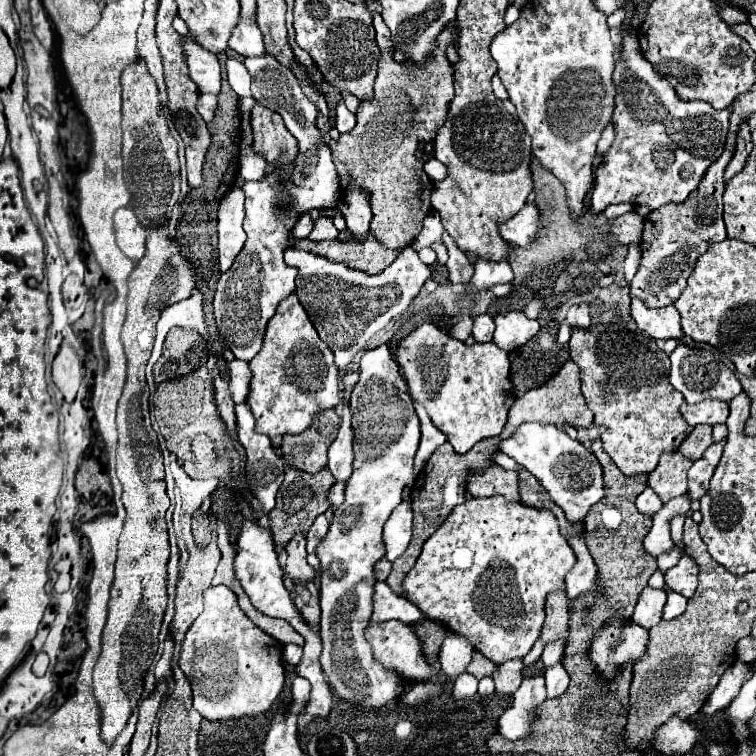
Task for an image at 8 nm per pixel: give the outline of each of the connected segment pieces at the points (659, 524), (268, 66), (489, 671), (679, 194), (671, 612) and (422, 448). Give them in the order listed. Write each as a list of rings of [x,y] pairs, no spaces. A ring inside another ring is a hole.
[[[682,496],[676,500],[670,500],[668,504],[662,506],[660,512],[656,512],[654,516],[654,526],[650,528],[650,532],[644,538],[644,550],[648,552],[648,556],[658,558],[664,552],[670,552],[674,548],[672,536],[670,536],[670,520],[676,514],[684,514],[690,510],[690,498]]]
[[[270,54],[246,58],[244,65],[252,76],[252,98],[284,118],[286,128],[296,136],[300,148],[300,154],[294,162],[294,172],[288,178],[276,172],[258,182],[242,184],[242,190],[246,194],[244,230],[248,234],[248,240],[244,244],[244,250],[236,256],[232,270],[224,272],[216,284],[214,318],[218,324],[218,332],[236,359],[249,362],[262,347],[264,328],[276,312],[278,302],[294,294],[296,290],[294,280],[298,270],[286,266],[282,258],[294,222],[302,212],[310,208],[336,206],[340,198],[340,188],[330,148],[322,142],[320,130],[314,124],[318,110],[300,90],[298,78],[292,74],[292,70],[276,62],[276,58],[272,58]],[[282,180],[286,182],[284,186],[278,184]]]
[[[474,652],[472,662],[468,664],[466,672],[470,672],[472,676],[476,676],[478,680],[482,680],[484,676],[492,676],[496,672],[496,666],[488,658],[484,658],[480,652]]]
[[[626,32],[614,68],[614,144],[594,174],[590,206],[602,212],[608,204],[648,206],[656,210],[670,202],[684,202],[698,188],[708,166],[716,162],[716,122],[726,122],[730,110],[714,110],[706,102],[682,102],[642,56],[638,38]]]
[[[670,590],[662,618],[664,618],[664,620],[672,620],[672,618],[680,616],[680,614],[686,610],[686,602],[688,602],[688,600],[686,600],[682,594],[676,594],[676,592]]]
[[[416,404],[416,414],[420,418],[422,436],[420,436],[420,446],[418,446],[418,452],[416,452],[416,458],[414,458],[414,466],[416,466],[416,470],[422,470],[428,462],[428,458],[432,456],[432,452],[446,440],[446,436],[430,422],[426,410],[420,404]]]

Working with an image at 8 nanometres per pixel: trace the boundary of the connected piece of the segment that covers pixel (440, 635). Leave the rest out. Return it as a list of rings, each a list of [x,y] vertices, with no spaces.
[[[424,620],[424,622],[416,622],[416,634],[420,634],[420,638],[424,640],[424,656],[438,664],[438,650],[446,636],[446,630],[438,628],[430,620]]]

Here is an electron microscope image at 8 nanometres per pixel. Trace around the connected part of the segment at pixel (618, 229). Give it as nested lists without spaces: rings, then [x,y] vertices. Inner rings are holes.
[[[628,212],[610,220],[608,236],[614,238],[618,244],[630,246],[630,244],[640,244],[642,232],[644,232],[644,218],[638,212]]]

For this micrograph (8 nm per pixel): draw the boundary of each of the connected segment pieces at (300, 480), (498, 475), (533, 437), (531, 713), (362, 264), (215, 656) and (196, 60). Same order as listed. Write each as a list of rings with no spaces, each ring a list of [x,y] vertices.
[[[290,466],[286,468],[286,478],[284,478],[284,482],[282,482],[278,494],[276,494],[276,506],[268,516],[272,536],[274,536],[274,544],[278,548],[284,548],[294,538],[294,534],[298,534],[298,532],[306,534],[310,524],[314,522],[314,518],[326,512],[326,508],[330,506],[328,500],[326,500],[326,494],[328,494],[332,484],[334,484],[334,478],[332,478],[328,468],[320,470],[318,474],[300,472],[300,470],[290,468]]]
[[[492,464],[482,474],[468,476],[468,492],[474,498],[490,498],[490,496],[504,496],[508,500],[520,502],[520,478],[518,472],[508,472],[498,464]]]
[[[526,422],[516,430],[512,438],[500,442],[500,450],[538,478],[552,500],[566,512],[568,520],[584,520],[590,506],[604,498],[602,466],[596,456],[586,450],[582,442],[572,440],[564,430],[558,430],[556,426]]]
[[[544,676],[524,678],[522,686],[514,694],[514,702],[506,708],[497,723],[497,730],[502,738],[516,742],[530,736],[532,728],[536,726],[536,710],[546,700]]]
[[[370,234],[364,242],[356,240],[324,240],[324,242],[312,242],[312,240],[294,240],[292,248],[320,254],[328,258],[330,262],[344,264],[354,270],[364,270],[366,274],[380,274],[388,264],[394,262],[400,250],[388,250],[380,246]]]
[[[210,586],[202,596],[204,610],[186,632],[178,656],[178,666],[192,684],[194,708],[210,722],[268,712],[284,686],[284,646],[242,614],[228,586]]]
[[[182,38],[182,50],[190,70],[190,78],[198,84],[200,92],[218,94],[221,90],[221,67],[216,54],[198,46],[192,38]]]

